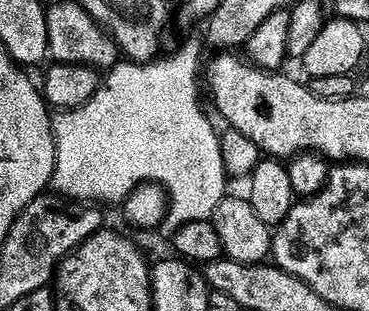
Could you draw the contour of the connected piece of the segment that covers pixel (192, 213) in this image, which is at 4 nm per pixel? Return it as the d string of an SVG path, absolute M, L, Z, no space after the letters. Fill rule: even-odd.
M192 35L180 48L177 49L176 55L169 59L165 57L157 58L151 63L134 63L131 61L117 62L111 71L107 72L103 80L100 91L90 100L85 107L78 107L71 111L66 111L55 116L52 131L56 134L56 171L52 174L51 186L63 198L73 201L91 201L96 205L105 205L104 203L123 204L134 190L138 190L144 183L160 184L167 191L168 198L168 215L166 227L169 232L176 232L182 229L182 225L202 221L203 219L211 220L216 214L218 205L225 199L226 191L224 186L230 182L229 176L224 169L222 161L222 149L220 148L220 135L214 124L208 120L208 115L204 112L204 107L200 104L200 87L202 91L202 63L200 67L200 54L206 50L206 43L200 35Z

